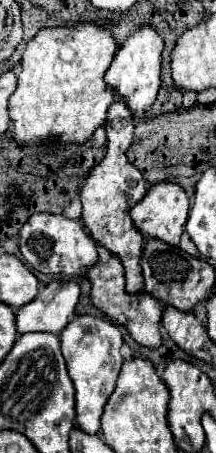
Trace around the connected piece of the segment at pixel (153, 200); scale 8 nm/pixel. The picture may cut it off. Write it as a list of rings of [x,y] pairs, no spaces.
[[[169,181],[155,183],[145,197],[131,209],[131,219],[145,237],[157,237],[177,245],[189,213],[189,197]]]

